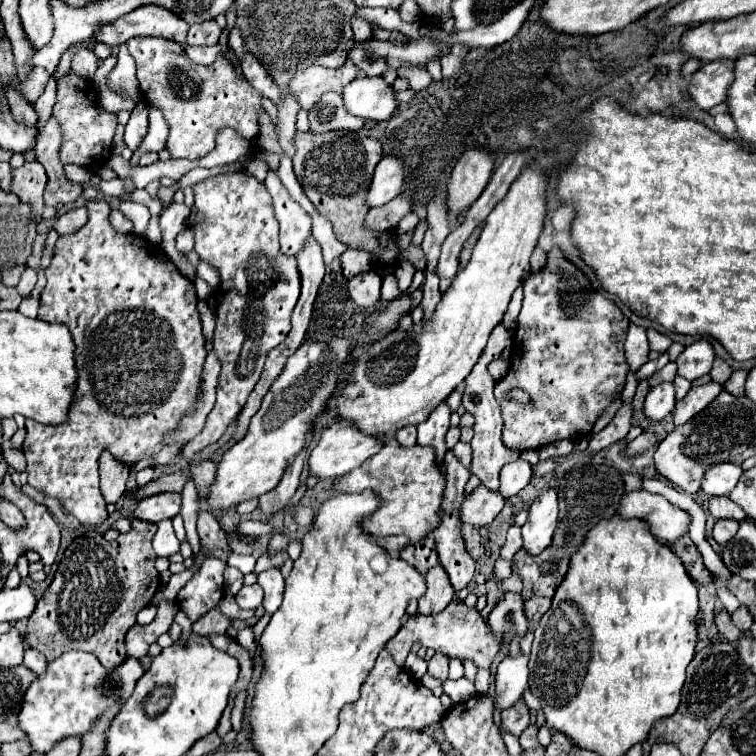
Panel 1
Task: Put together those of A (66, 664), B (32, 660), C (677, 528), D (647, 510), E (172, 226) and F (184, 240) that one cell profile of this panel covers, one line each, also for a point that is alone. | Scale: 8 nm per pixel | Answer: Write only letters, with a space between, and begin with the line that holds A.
A
B
C D
E
F

